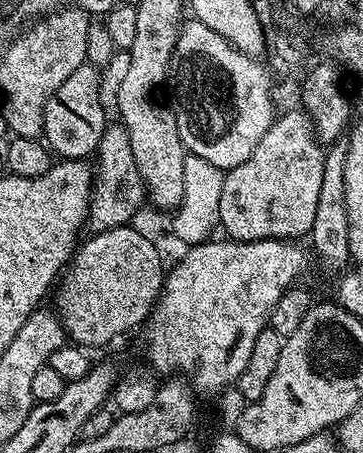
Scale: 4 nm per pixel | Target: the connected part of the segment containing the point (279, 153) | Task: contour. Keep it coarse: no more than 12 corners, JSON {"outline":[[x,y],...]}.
{"outline":[[302,110],[276,115],[226,169],[222,231],[306,237],[325,148]]}

